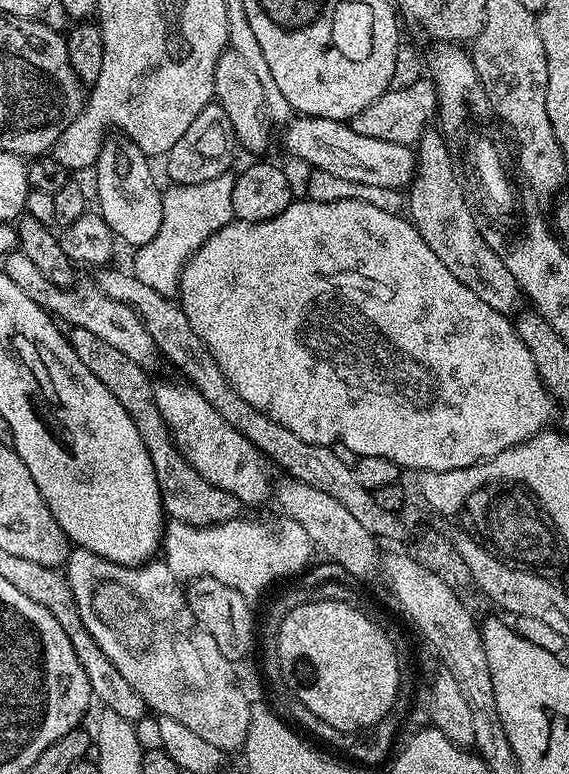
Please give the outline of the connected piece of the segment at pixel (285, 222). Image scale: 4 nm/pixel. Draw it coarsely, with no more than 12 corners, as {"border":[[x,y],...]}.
{"border":[[293,199],[185,262],[302,442],[462,470],[545,431],[505,313],[411,219]]}

